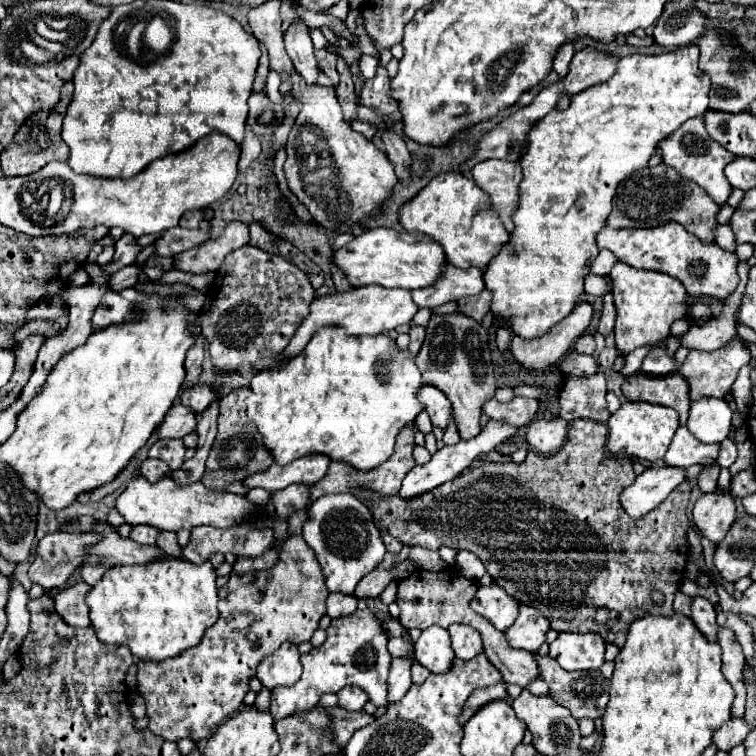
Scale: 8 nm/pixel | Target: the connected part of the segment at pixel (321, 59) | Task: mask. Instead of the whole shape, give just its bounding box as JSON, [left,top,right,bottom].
[316,48,340,88]

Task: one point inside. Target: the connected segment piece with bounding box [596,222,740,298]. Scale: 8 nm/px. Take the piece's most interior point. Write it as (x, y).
(704, 268)

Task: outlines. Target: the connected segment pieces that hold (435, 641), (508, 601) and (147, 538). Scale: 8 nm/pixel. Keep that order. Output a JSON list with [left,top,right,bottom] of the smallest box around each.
[[414,626,454,674],[470,584,520,632],[130,524,158,546]]

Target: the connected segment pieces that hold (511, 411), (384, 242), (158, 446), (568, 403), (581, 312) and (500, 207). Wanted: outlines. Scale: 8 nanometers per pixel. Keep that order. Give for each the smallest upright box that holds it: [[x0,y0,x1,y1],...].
[[482,398,539,426],[332,228,444,290],[148,440,186,472],[560,372,610,424],[510,301,594,370],[472,160,522,232]]

